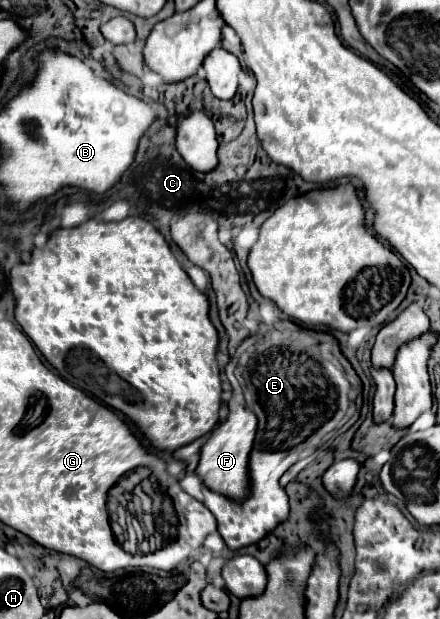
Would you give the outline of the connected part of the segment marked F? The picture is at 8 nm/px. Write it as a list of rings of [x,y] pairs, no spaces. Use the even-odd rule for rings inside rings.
[[[228,362],[224,366],[224,374],[232,386],[232,398],[228,400],[228,418],[216,430],[212,430],[210,438],[202,446],[196,476],[200,476],[202,482],[210,490],[220,492],[228,498],[232,496],[232,500],[240,500],[248,492],[248,454],[250,454],[250,448],[254,442],[258,420],[254,416],[254,412],[250,412],[250,408],[244,402],[242,388],[240,388],[238,380],[234,378],[234,364],[232,362]]]

